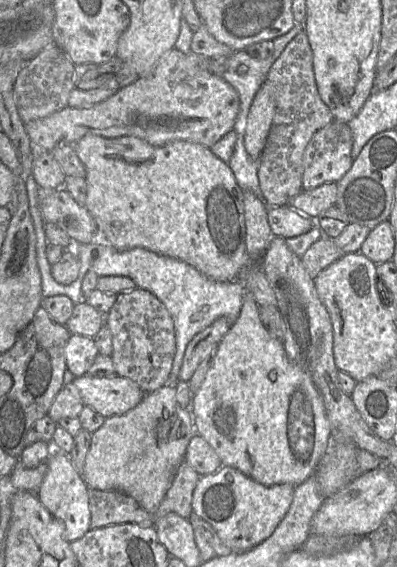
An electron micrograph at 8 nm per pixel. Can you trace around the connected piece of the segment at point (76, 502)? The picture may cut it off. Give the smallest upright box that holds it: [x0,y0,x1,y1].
[36,449,91,543]

